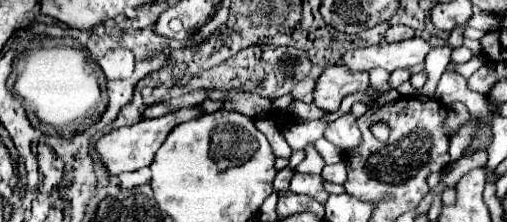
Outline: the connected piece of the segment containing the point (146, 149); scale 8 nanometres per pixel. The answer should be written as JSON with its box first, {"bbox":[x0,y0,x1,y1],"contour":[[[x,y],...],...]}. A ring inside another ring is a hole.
{"bbox":[96,107,206,175],"contour":[[[186,107],[186,109],[178,109],[174,113],[168,113],[168,115],[162,115],[158,119],[142,119],[140,123],[136,125],[130,125],[130,127],[120,127],[120,129],[114,129],[110,131],[108,135],[104,135],[98,143],[96,143],[96,151],[100,153],[106,169],[110,175],[120,175],[124,171],[136,171],[136,169],[142,169],[146,165],[152,163],[154,159],[154,153],[160,149],[160,145],[164,143],[166,135],[180,123],[184,121],[190,121],[190,119],[198,119],[202,113],[206,113],[202,107]]]}

